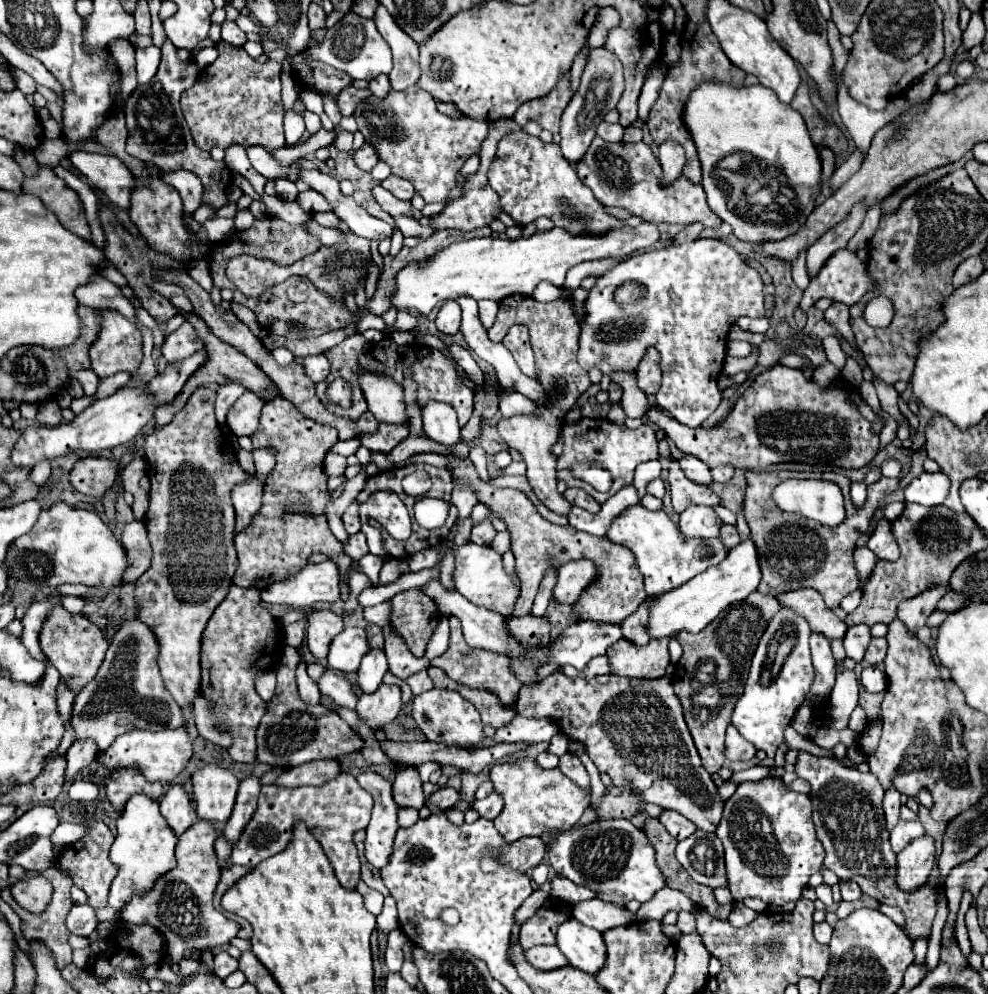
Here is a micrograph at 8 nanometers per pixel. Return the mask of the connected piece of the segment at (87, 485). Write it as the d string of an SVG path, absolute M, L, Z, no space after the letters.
M84 457L70 471L70 483L84 495L104 495L116 479L116 463L102 457Z

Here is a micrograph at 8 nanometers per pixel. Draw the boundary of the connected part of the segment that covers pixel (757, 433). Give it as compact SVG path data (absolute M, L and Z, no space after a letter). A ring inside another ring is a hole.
M776 363L748 385L730 415L716 425L690 429L654 407L648 411L648 417L666 431L668 439L680 451L700 457L710 469L718 465L744 467L740 465L740 447L750 447L750 469L766 469L782 461L858 469L878 453L880 437L872 431L872 423L846 401L844 387L844 379L836 379L826 389L820 389L814 381L808 381L800 369ZM794 391L802 393L794 397Z

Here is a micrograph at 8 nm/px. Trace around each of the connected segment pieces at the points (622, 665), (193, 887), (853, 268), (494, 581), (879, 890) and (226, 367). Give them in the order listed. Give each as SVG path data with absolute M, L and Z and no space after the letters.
M670 637L650 639L648 645L640 647L620 639L606 653L610 657L612 673L624 677L642 677L642 679L662 677L666 673L666 667L670 665L668 641Z
M196 821L192 827L188 827L176 845L176 861L178 865L158 877L152 885L152 889L144 893L134 893L132 901L122 909L120 921L122 923L148 923L160 929L162 935L170 941L170 957L172 963L178 963L182 959L182 953L188 949L200 949L206 947L220 947L228 943L238 933L238 923L224 917L220 911L214 909L212 897L214 889L220 881L220 865L214 853L214 841L216 831L208 821Z
M838 249L822 265L816 277L812 277L804 297L800 301L802 311L808 311L820 297L830 297L842 301L848 307L858 303L868 289L872 289L872 279L866 273L866 265L850 249Z
M468 543L458 549L456 553L456 569L454 569L454 583L456 591L462 593L468 601L498 611L500 615L508 617L512 613L514 601L518 599L518 589L512 583L512 577L506 575L502 567L502 557L492 547L482 547L476 543Z
M806 751L798 753L796 759L796 773L798 777L806 779L812 785L810 791L810 799L814 805L814 825L816 825L816 837L820 839L820 843L826 849L826 859L824 865L828 869L832 869L842 881L856 881L862 891L874 899L878 899L880 905L892 905L898 907L904 913L906 919L906 933L908 937L928 937L930 929L932 929L932 919L936 915L936 891L930 885L924 885L916 897L902 893L900 889L896 889L894 885L894 869L896 869L896 855L890 849L890 841L888 841L888 831L886 831L886 821L884 821L884 813L882 813L882 797L884 797L884 789L878 785L878 779L872 773L860 773L856 769L848 769L844 767L840 761L832 759L832 757L814 757Z
M178 311L178 313L196 329L196 335L204 341L204 351L208 351L208 353L206 353L206 363L204 363L196 373L190 375L190 379L186 381L186 385L184 385L182 393L176 397L176 401L170 401L170 403L158 407L158 411L156 411L156 427L162 427L162 425L170 423L172 417L186 405L186 399L192 395L194 389L206 387L206 385L220 385L222 381L228 381L230 377L234 377L236 381L242 381L242 385L246 385L248 391L252 391L252 393L260 393L262 389L266 389L266 391L270 393L270 397L276 397L276 393L274 393L274 389L272 389L272 385L270 385L270 379L268 379L244 353L240 353L240 351L234 349L232 345L226 345L222 339L218 339L218 337L210 331L210 327L206 325L206 321L204 321L202 317L198 317L196 313L190 313L190 311Z

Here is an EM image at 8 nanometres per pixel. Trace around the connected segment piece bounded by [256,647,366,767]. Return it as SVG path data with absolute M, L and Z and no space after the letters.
M284 647L282 659L276 667L276 689L268 701L266 713L258 725L258 761L278 767L294 767L314 759L338 759L348 753L362 751L366 747L364 739L346 723L342 717L324 705L306 705L296 687L296 667L300 663L300 653L294 647Z

